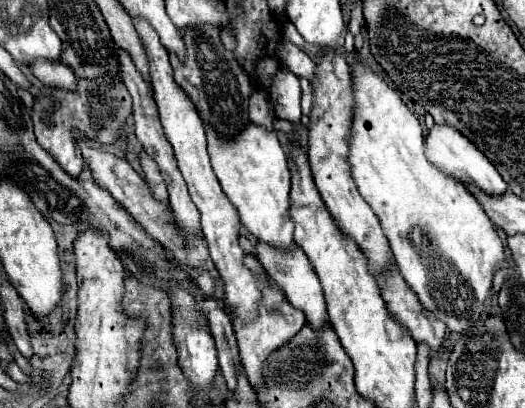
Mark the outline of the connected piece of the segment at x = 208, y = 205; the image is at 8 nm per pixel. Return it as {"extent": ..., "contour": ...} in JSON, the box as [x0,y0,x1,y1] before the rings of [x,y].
{"extent":[135,19,259,323],"contour":[[[143,19],[135,21],[135,31],[147,51],[147,59],[149,59],[149,73],[151,73],[151,85],[153,85],[153,93],[155,93],[155,103],[159,107],[159,117],[165,129],[165,135],[169,139],[169,143],[175,149],[175,157],[179,163],[179,169],[187,181],[189,187],[189,195],[193,199],[193,203],[197,205],[199,213],[201,213],[201,229],[203,235],[209,243],[209,253],[211,259],[221,275],[221,279],[225,281],[225,303],[229,305],[229,315],[233,319],[241,319],[243,323],[253,321],[257,317],[257,301],[259,301],[259,289],[255,285],[253,273],[243,265],[243,249],[237,243],[239,237],[239,213],[237,209],[231,205],[231,201],[227,199],[227,195],[223,193],[219,179],[215,177],[215,171],[209,163],[209,153],[207,153],[207,137],[205,137],[205,127],[201,123],[199,113],[195,111],[193,101],[189,101],[189,97],[185,95],[185,91],[175,83],[173,79],[173,69],[169,65],[169,55],[165,51],[165,47],[159,41],[159,35],[151,29],[151,25]]]}

